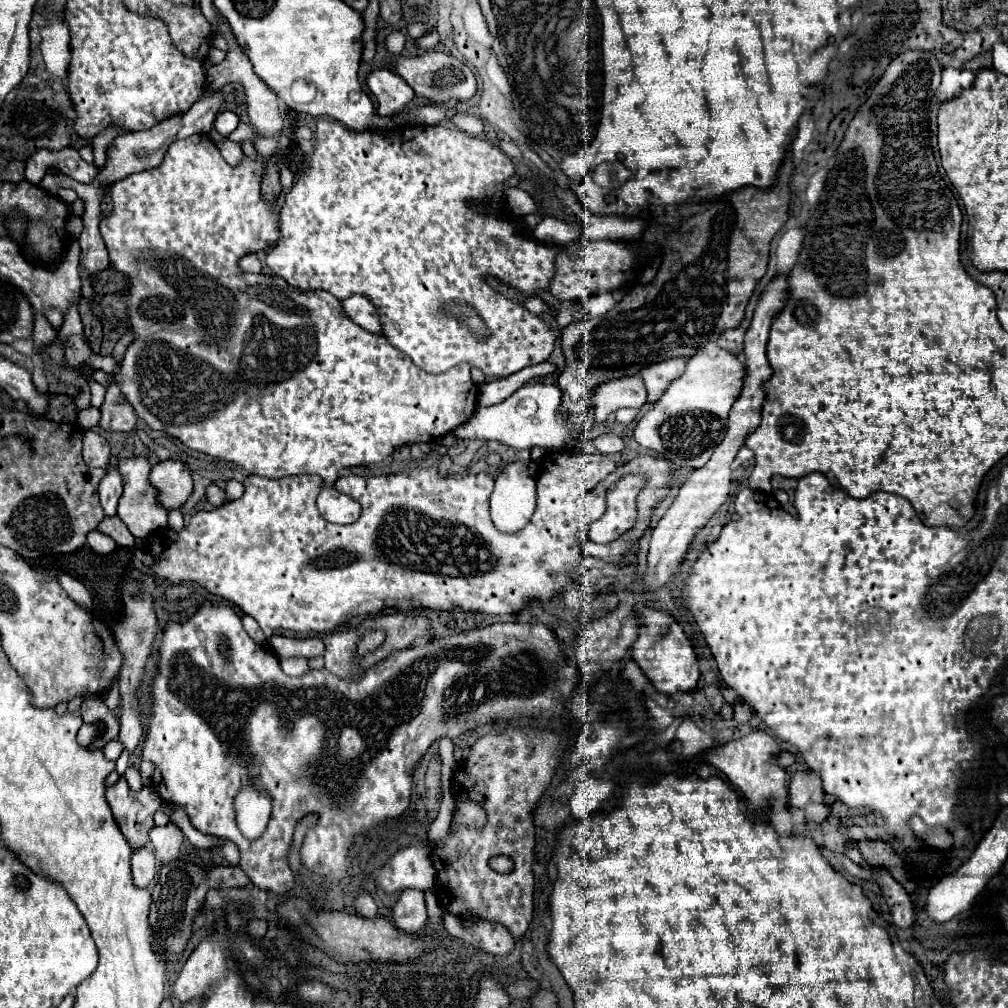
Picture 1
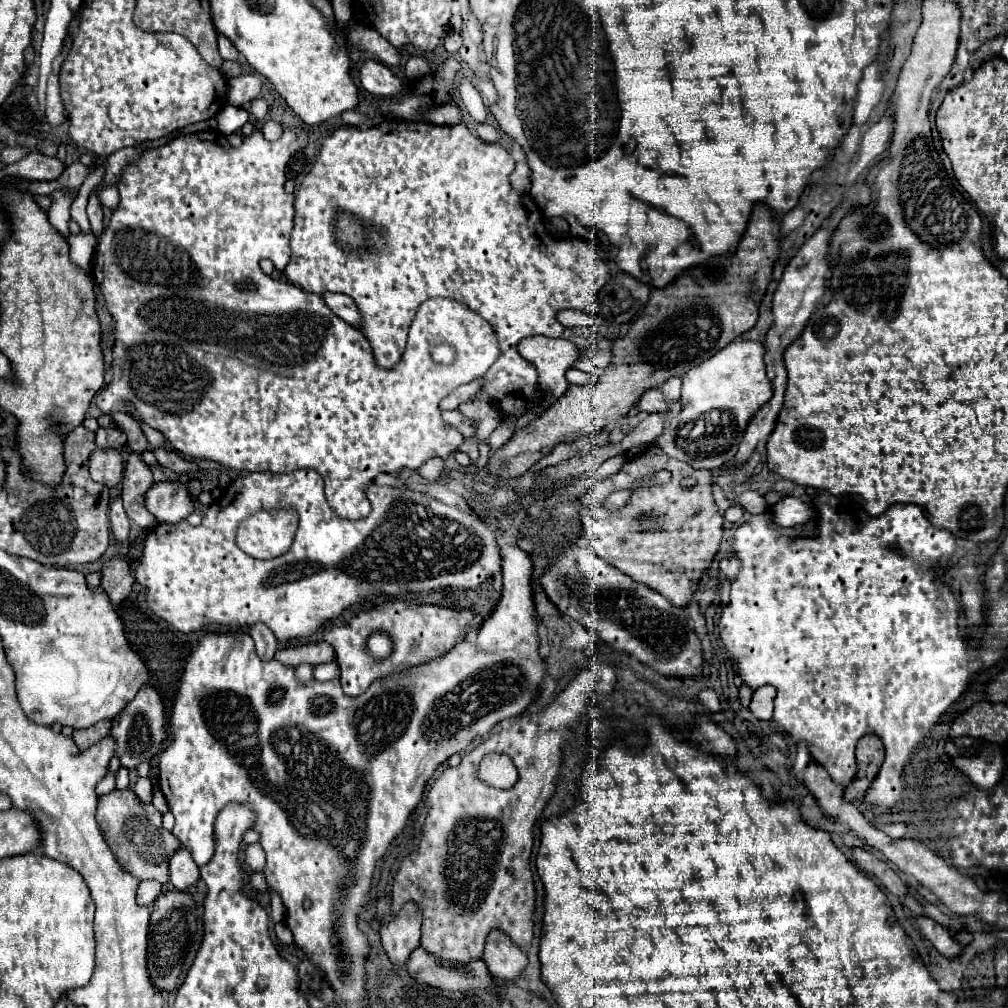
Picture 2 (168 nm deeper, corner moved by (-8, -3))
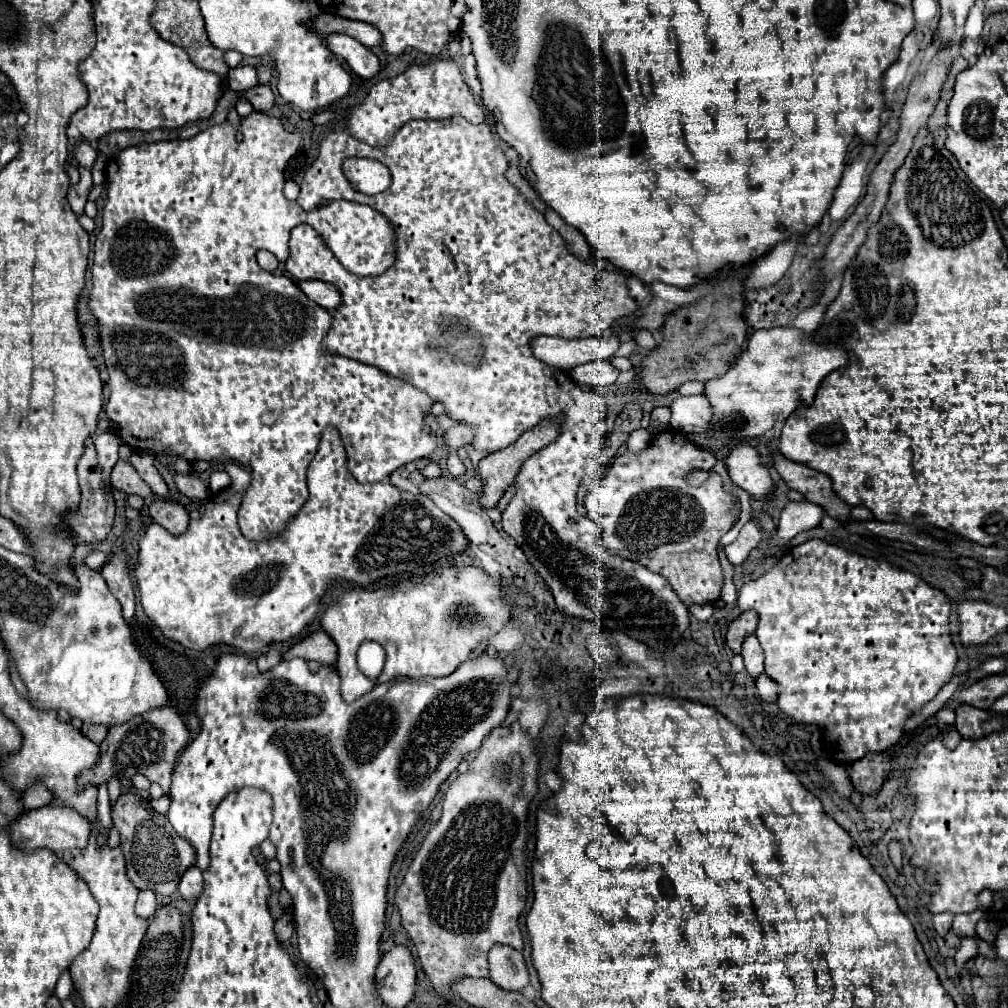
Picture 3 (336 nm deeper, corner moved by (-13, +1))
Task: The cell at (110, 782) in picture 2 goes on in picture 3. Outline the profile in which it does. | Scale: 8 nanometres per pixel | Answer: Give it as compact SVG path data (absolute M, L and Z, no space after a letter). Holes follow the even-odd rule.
M107 784L99 786L99 800L97 800L97 808L99 808L99 824L101 830L105 832L107 828L111 828L111 804L109 804L109 792L107 792Z

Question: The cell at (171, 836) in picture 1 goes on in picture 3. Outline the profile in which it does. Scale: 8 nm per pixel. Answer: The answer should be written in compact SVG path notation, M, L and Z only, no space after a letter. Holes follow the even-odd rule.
M197 866L185 870L185 874L179 880L179 892L183 898L193 898L193 900L199 898L199 894L203 892L203 876Z

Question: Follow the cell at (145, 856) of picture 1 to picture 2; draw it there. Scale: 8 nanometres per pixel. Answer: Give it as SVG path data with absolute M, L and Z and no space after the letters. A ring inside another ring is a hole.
M144 880L144 882L140 882L140 886L138 886L136 902L138 902L140 906L152 906L152 902L160 896L160 892L162 892L162 886L160 886L160 884L156 884L154 880Z

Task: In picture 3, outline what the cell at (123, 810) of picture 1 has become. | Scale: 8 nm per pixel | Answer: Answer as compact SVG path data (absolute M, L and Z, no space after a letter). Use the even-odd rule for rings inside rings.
M125 790L117 798L111 808L113 826L121 834L119 848L127 860L129 878L135 882L139 890L155 890L159 894L171 896L177 890L181 874L195 864L195 850L189 842L185 842L169 824L167 816L153 812L149 808L149 800L137 794L135 790Z

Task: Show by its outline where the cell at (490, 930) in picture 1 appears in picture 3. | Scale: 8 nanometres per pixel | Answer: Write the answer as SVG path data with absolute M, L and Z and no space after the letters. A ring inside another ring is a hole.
M495 944L489 952L489 978L503 990L521 990L529 982L523 954L505 944Z

